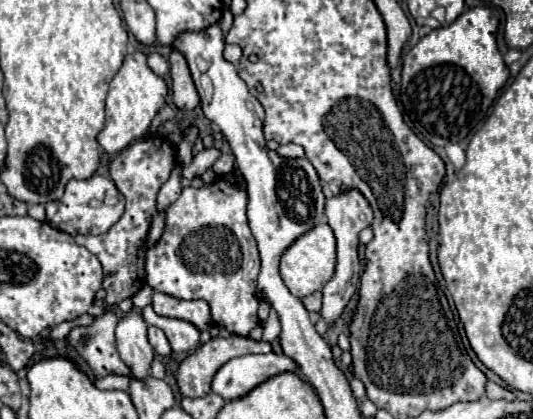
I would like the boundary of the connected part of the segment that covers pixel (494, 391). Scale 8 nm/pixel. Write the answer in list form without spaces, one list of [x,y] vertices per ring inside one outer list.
[[[489,381],[489,383],[485,385],[485,397],[487,397],[487,399],[505,399],[505,401],[513,401],[513,399],[515,399],[515,395],[513,395],[509,389],[499,387],[499,385],[493,383],[493,381]]]

